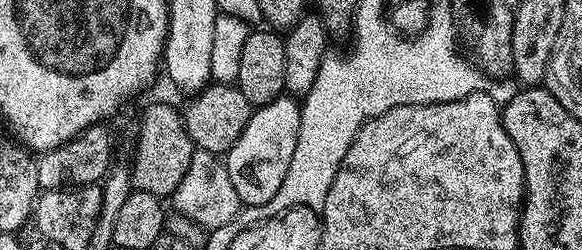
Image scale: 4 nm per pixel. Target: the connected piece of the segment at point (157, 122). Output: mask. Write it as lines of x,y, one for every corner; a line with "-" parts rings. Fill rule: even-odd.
149,105
137,125
137,146
133,149
131,185
162,199
172,198
191,163
195,146
185,130
185,119
169,105

